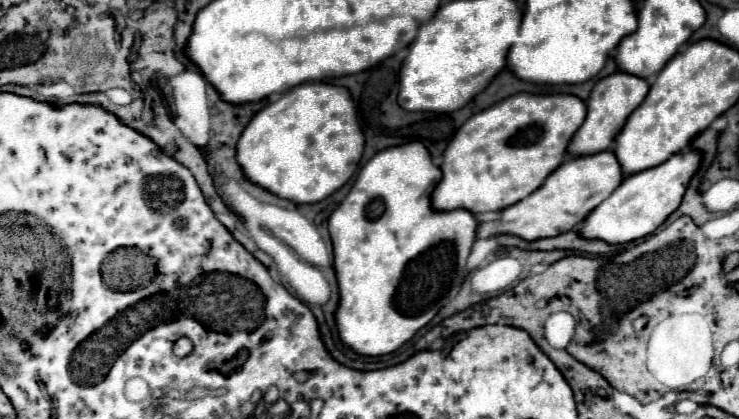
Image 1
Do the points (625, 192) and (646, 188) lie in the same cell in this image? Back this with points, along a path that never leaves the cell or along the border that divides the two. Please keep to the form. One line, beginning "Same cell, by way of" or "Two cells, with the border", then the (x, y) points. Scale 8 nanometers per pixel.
Same cell, by way of (634, 186)

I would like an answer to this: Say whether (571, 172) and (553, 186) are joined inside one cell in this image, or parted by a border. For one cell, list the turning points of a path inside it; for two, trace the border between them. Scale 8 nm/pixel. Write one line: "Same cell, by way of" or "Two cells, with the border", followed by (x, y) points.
Same cell, by way of (558, 175)

